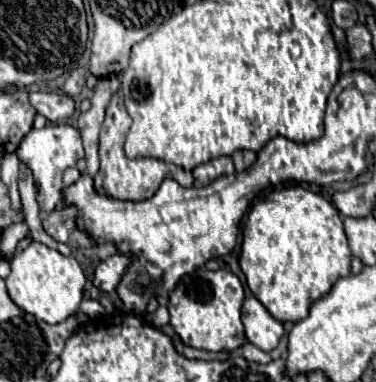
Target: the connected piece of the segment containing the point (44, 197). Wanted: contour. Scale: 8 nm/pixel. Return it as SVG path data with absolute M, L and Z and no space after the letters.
M45 125L43 129L31 129L23 139L21 161L33 171L37 185L37 203L43 211L51 213L63 201L63 173L69 167L75 167L77 159L85 157L79 131L71 125Z

